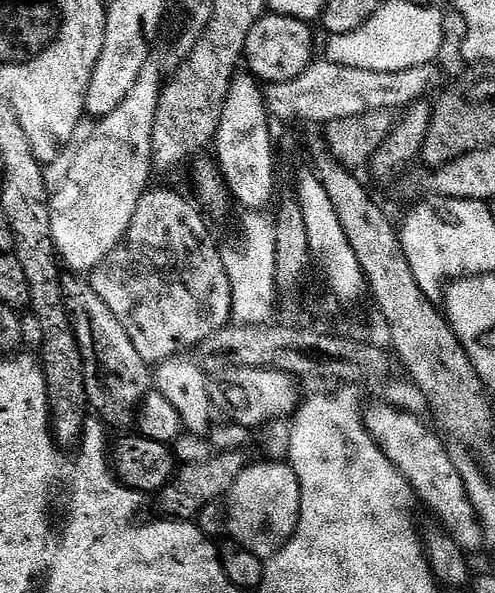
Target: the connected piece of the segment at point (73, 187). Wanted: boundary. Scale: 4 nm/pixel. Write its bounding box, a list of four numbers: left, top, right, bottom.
[48,64,162,276]

